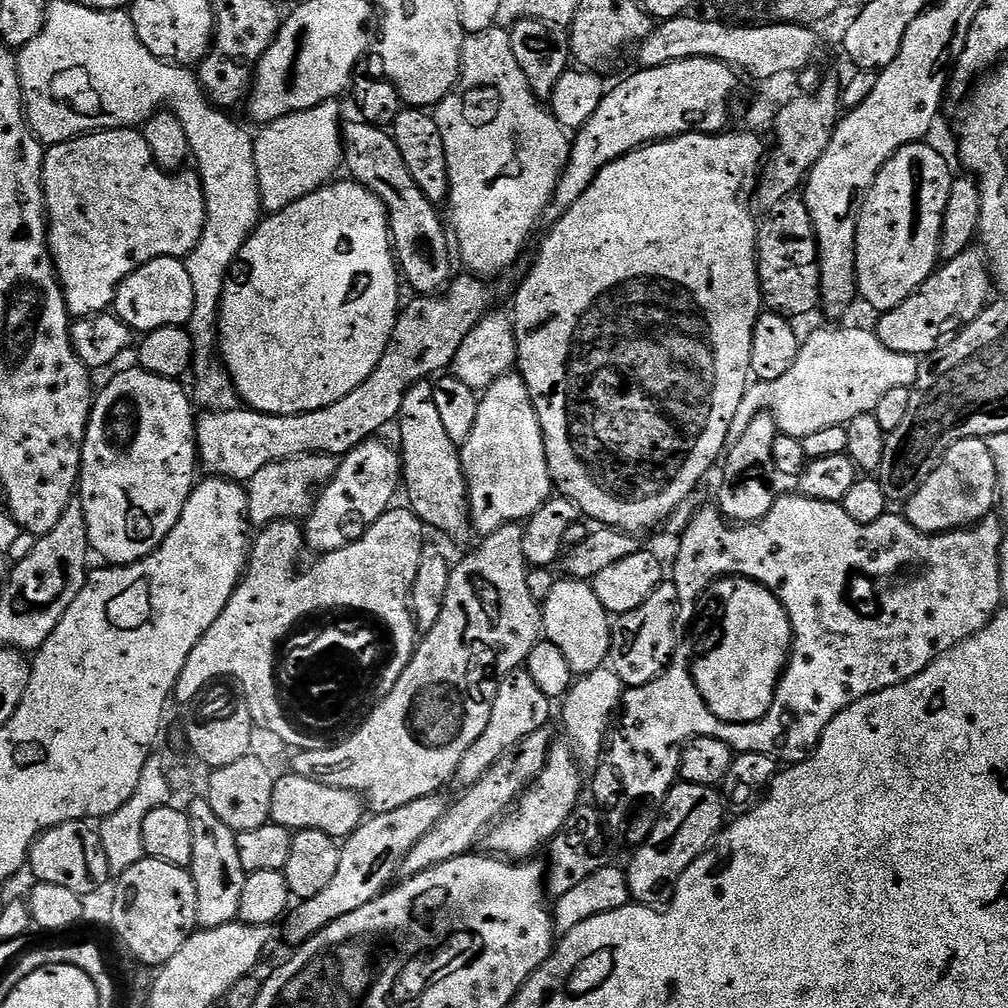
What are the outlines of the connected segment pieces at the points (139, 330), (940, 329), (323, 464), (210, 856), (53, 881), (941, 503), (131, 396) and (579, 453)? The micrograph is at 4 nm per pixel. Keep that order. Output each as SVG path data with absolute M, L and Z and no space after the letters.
M175 256L146 262L146 266L134 270L118 286L114 311L136 334L147 334L166 326L187 325L190 314L194 314L194 286L190 283L187 263Z
M973 246L958 254L958 258L943 261L906 302L894 306L894 310L879 313L877 320L880 321L874 325L876 337L886 350L926 357L937 352L943 344L949 344L960 329L980 317L990 303L988 295L991 292L994 292L994 281L987 255Z
M309 454L295 456L289 460L279 460L270 466L262 466L262 470L258 470L258 474L254 474L254 478L246 484L249 521L253 525L263 526L271 524L274 520L303 517L314 493L327 484L336 473L337 463L335 456Z
M206 798L187 805L186 811L190 817L190 834L194 834L194 858L190 871L194 878L194 890L198 894L196 923L200 928L226 926L238 917L242 886L246 886L248 877L242 861L238 859L236 832L230 830L230 826L226 826L214 810L210 810L210 802Z
M71 820L43 832L28 852L27 867L32 868L39 883L74 890L74 894L80 897L103 889L108 884L108 878L113 875L99 831L91 823L82 820Z
M980 438L959 440L946 450L940 465L929 474L926 482L906 501L906 518L923 532L955 532L983 520L997 507L998 481L994 458Z
M133 366L118 373L95 397L82 450L78 498L86 514L91 551L109 565L133 564L155 552L180 521L182 510L198 483L198 412L193 397L182 385L180 380L162 378Z
M725 130L715 134L711 132L684 132L680 136L671 136L668 140L658 140L654 144L645 144L643 148L636 148L633 152L618 158L614 162L607 164L605 168L594 178L592 185L586 189L570 210L563 212L559 218L551 225L548 237L540 244L540 253L536 256L536 261L532 264L532 269L528 272L528 277L520 284L520 289L516 292L516 316L514 315L514 331L516 333L516 368L518 374L526 382L526 390L530 390L530 398L534 410L538 414L538 422L542 426L544 435L544 445L546 446L546 462L550 470L550 478L555 491L566 497L570 502L574 502L576 507L589 521L600 526L610 528L621 528L623 532L641 534L647 528L652 528L655 524L663 525L668 516L678 505L693 495L692 491L700 484L700 479L712 468L712 463L721 459L722 453L728 444L730 434L730 422L734 422L734 414L738 414L738 406L742 403L742 398L750 386L752 367L750 366L750 342L752 341L752 327L754 322L760 317L762 311L762 301L760 298L760 279L756 269L756 237L758 235L758 220L752 217L750 209L744 205L744 200L740 197L740 191L744 188L744 176L748 176L752 171L761 167L766 156L766 144L759 140L757 133L752 130L741 130L742 132L732 132Z

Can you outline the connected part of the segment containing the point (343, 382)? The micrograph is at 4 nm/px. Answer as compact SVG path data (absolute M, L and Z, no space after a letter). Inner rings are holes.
M351 178L343 179L325 184L323 188L306 194L306 198L298 198L298 202L286 206L286 210L265 215L236 255L236 260L230 266L227 278L224 279L220 317L216 323L218 355L234 382L236 393L253 412L289 416L334 406L334 402L339 402L342 398L346 398L346 394L358 390L358 386L362 386L362 382L366 382L366 378L374 374L378 362L388 349L388 343L392 340L396 318L402 311L402 299L400 300L402 277L398 271L396 253L392 251L388 215L382 201L369 188L362 187Z

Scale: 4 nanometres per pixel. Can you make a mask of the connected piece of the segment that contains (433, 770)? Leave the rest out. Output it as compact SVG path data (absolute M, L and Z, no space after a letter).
M503 524L498 530L494 530L489 536L483 537L480 545L473 550L469 556L464 556L460 561L451 565L452 573L450 582L446 586L446 598L442 602L442 614L438 614L438 622L426 633L423 633L422 639L417 643L416 651L410 658L409 665L394 684L385 697L378 700L377 708L369 714L364 720L364 725L353 734L349 740L344 740L341 744L336 744L332 749L328 746L321 746L318 751L306 750L305 752L296 752L293 755L291 771L302 778L310 778L322 782L326 786L338 786L342 790L359 792L361 797L370 805L373 813L389 812L398 810L398 806L406 806L406 802L414 802L418 798L437 795L441 791L440 787L449 779L455 777L456 769L462 762L462 754L482 738L482 730L486 730L486 722L490 722L490 710L494 698L498 694L500 680L510 674L510 670L521 667L527 661L530 650L542 639L544 631L544 613L542 611L541 601L530 594L530 584L528 582L528 573L530 571L526 558L522 554L522 534L523 527L520 524Z

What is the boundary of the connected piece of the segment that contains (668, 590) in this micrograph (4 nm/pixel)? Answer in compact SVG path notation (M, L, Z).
M665 582L657 586L654 594L650 594L650 598L646 598L646 602L638 606L638 610L630 610L612 620L612 637L610 638L607 667L611 668L612 672L623 682L625 689L646 686L654 682L654 678L661 676L668 668L672 660L672 652L676 649L677 607L678 590L675 584Z

